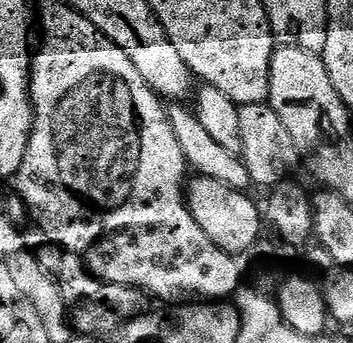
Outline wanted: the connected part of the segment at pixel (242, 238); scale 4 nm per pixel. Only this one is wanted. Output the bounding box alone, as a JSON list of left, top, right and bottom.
[186,176,262,254]

